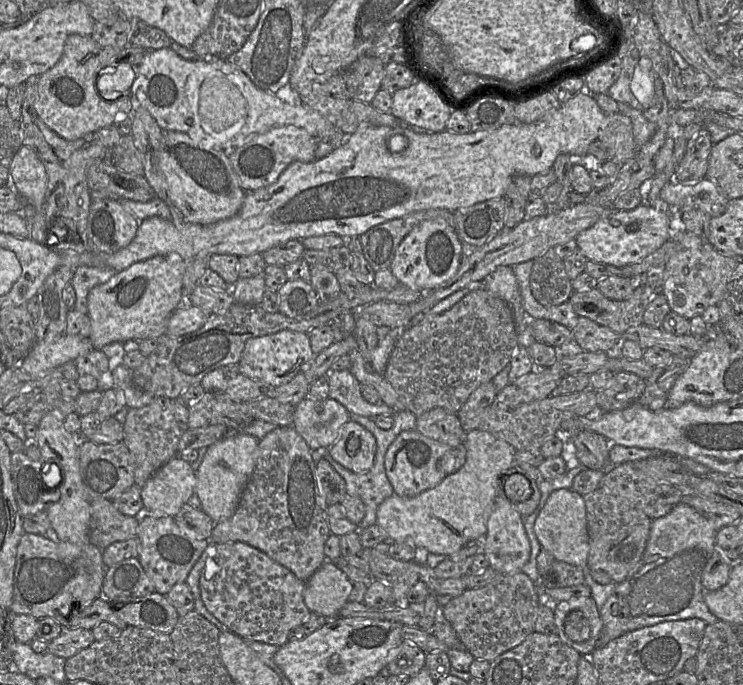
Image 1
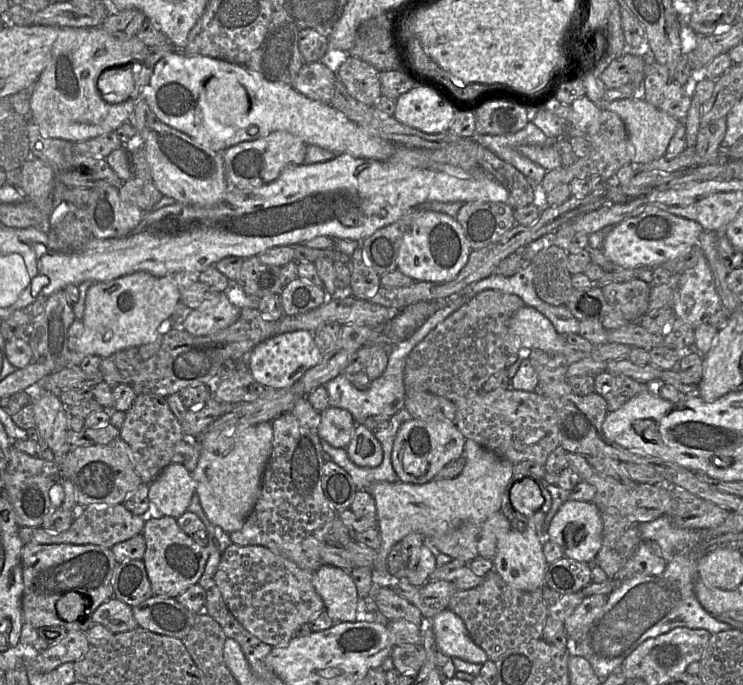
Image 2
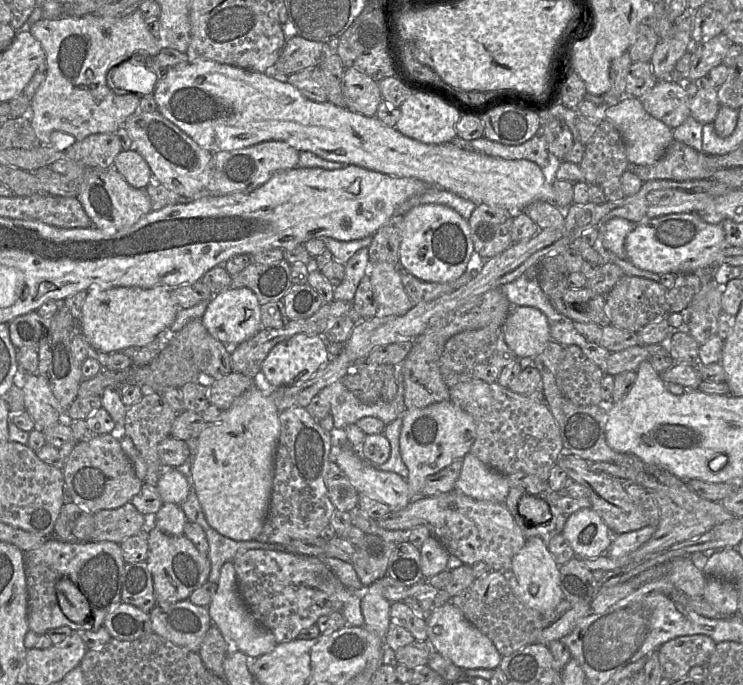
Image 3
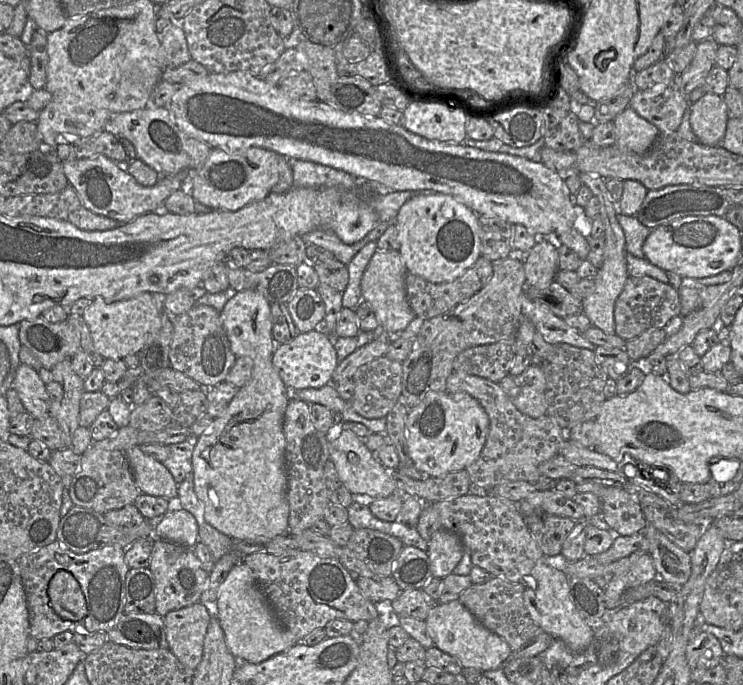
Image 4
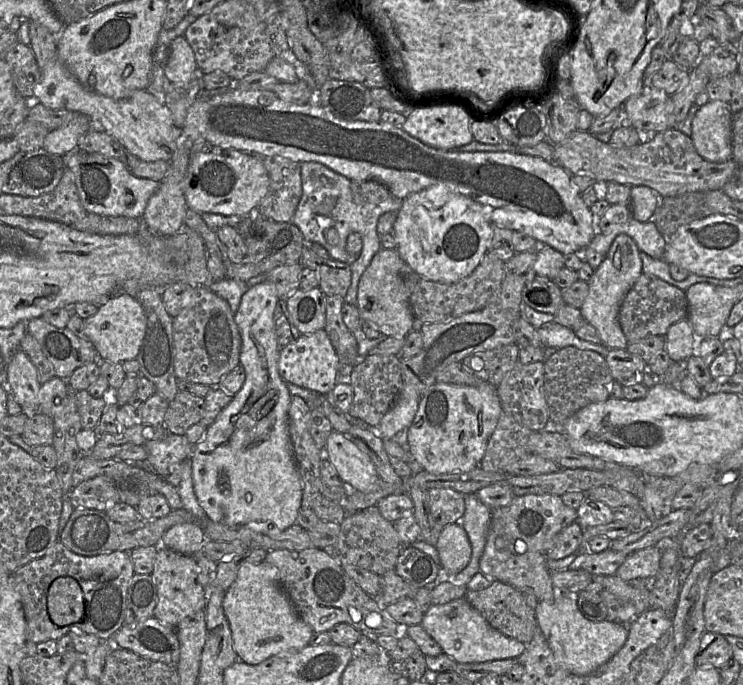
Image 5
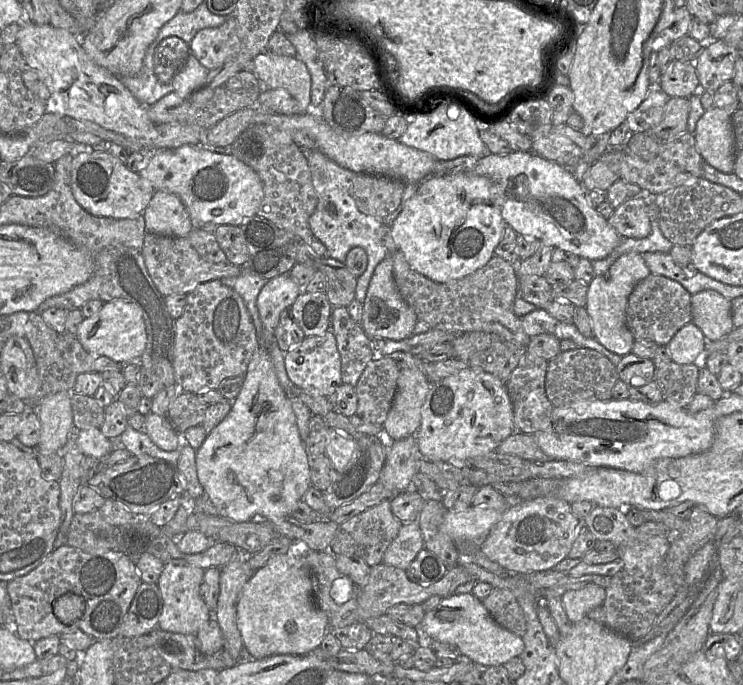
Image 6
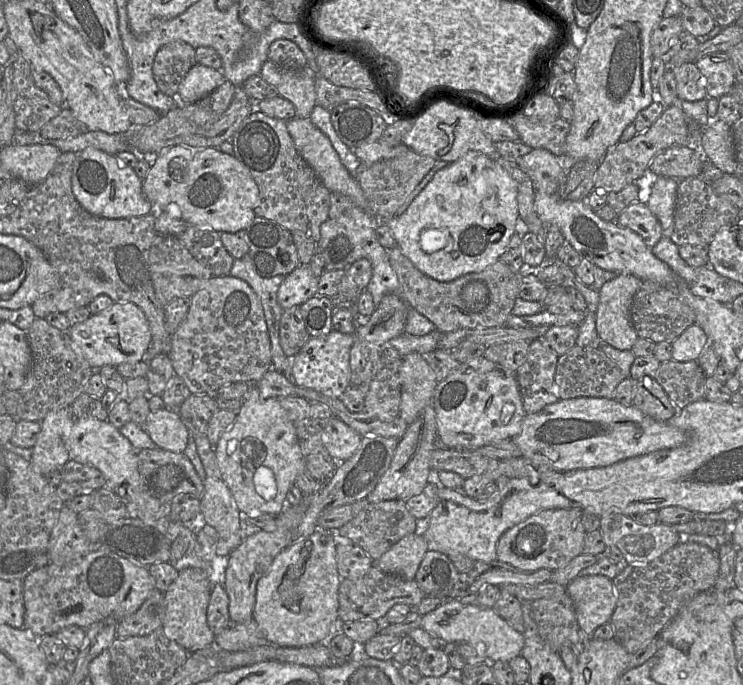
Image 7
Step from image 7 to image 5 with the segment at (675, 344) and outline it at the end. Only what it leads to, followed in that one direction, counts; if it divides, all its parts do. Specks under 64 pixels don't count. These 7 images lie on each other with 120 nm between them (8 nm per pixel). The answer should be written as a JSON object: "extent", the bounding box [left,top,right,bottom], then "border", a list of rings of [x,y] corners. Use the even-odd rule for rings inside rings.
{"extent":[664,319,697,362],"border":[[[687,319],[671,325],[664,336],[665,350],[673,362],[686,362],[694,355],[694,343],[697,336]]]}

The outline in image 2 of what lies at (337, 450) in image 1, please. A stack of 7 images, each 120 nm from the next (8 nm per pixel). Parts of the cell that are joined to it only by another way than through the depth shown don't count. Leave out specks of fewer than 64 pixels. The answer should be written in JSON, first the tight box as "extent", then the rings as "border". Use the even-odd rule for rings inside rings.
{"extent":[345,423,383,467],"border":[[[363,423],[356,424],[345,449],[350,460],[359,467],[378,467],[383,460],[380,442]]]}

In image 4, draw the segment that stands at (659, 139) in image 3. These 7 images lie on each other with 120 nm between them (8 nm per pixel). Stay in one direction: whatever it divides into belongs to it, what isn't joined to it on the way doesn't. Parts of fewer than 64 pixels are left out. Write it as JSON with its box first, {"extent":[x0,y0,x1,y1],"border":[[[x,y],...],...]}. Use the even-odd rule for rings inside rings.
{"extent":[613,106,660,155],"border":[[[630,106],[614,118],[613,124],[616,145],[638,155],[646,153],[660,134],[656,126],[640,117]]]}

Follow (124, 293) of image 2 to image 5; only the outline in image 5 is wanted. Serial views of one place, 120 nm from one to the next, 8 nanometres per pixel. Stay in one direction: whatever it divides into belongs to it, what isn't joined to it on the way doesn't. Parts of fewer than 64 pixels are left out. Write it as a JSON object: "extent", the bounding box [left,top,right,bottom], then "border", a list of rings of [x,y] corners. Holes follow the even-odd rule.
{"extent":[84,294,146,363],"border":[[[117,294],[101,304],[98,311],[84,319],[86,338],[102,360],[123,363],[136,359],[145,336],[146,317],[139,301],[130,294]]]}

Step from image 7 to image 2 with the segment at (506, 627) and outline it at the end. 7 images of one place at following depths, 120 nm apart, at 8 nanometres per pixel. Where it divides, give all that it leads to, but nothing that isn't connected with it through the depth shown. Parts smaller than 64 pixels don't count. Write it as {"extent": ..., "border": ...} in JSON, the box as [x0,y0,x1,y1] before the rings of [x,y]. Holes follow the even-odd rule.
{"extent":[432,608,488,664],"border":[[[448,608],[432,618],[437,651],[464,661],[483,664],[488,656],[470,638],[463,620]]]}

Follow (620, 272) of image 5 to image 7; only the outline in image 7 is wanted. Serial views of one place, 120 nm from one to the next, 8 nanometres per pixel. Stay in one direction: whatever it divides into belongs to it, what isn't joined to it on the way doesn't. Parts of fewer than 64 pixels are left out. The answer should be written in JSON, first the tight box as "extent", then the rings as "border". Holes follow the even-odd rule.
{"extent":[595,274,641,350],"border":[[[618,274],[599,289],[595,322],[600,341],[618,350],[632,349],[638,335],[631,321],[631,306],[641,284],[634,275]]]}

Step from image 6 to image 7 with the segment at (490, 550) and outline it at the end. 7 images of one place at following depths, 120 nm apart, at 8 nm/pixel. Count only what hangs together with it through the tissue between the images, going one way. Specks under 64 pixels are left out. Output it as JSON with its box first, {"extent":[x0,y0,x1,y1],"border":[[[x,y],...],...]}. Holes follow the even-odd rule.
{"extent":[496,509,585,570],"border":[[[546,509],[512,526],[499,538],[496,546],[497,561],[519,570],[557,570],[582,554],[585,530],[581,523],[582,509]]]}

